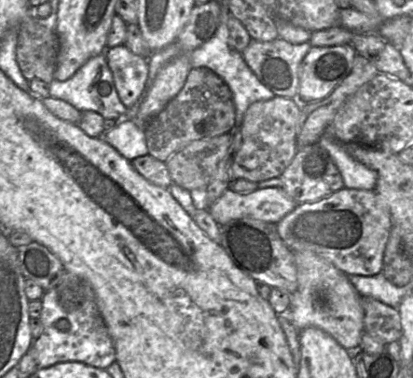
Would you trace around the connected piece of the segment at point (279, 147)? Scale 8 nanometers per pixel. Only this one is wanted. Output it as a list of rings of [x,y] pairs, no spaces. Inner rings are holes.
[[[282,96],[257,101],[248,107],[240,125],[242,143],[232,165],[232,181],[246,179],[259,183],[281,176],[300,148],[296,144],[296,138],[301,108],[302,104],[297,98]]]

